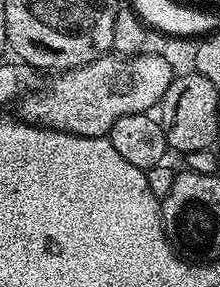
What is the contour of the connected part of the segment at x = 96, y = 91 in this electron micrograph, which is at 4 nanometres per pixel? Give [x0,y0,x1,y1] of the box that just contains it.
[20,51,175,137]

